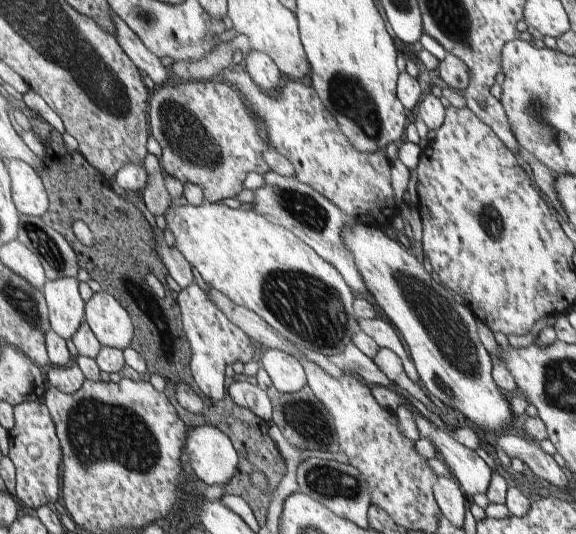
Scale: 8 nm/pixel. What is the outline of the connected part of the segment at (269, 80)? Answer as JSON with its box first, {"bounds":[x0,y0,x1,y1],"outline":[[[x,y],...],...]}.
{"bounds":[246,50,283,92],"outline":[[[253,50],[246,55],[246,70],[250,73],[255,83],[270,92],[278,88],[283,82],[283,73],[277,64],[265,52]]]}

